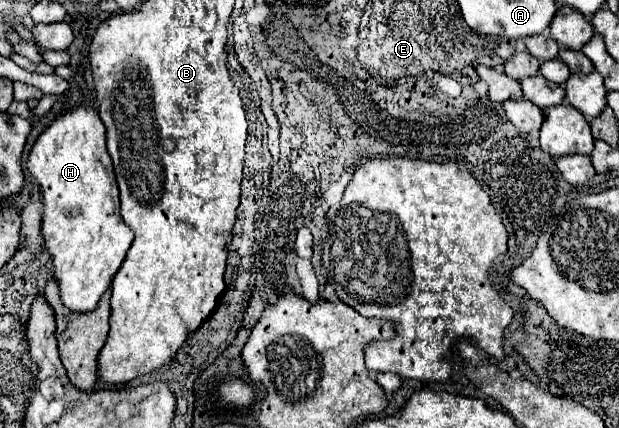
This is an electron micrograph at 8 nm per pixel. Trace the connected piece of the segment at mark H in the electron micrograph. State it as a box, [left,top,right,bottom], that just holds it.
[27,104,133,314]

